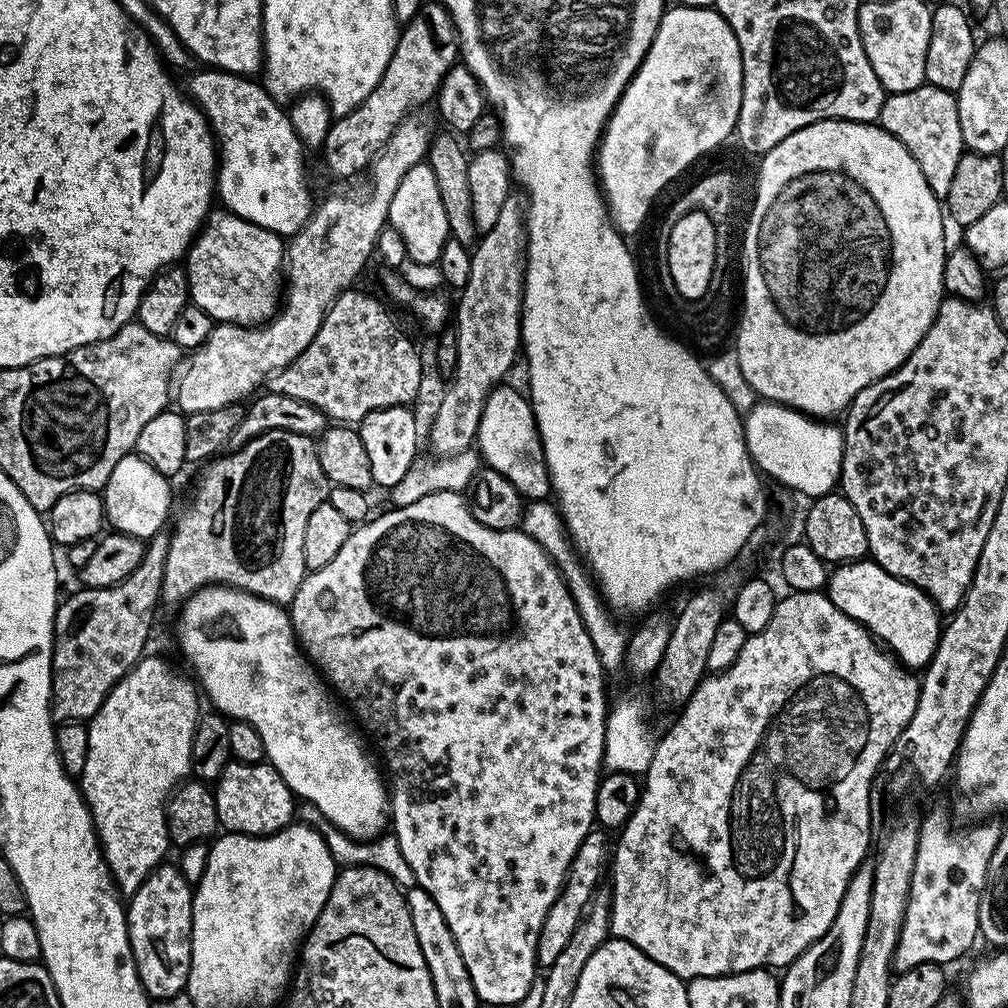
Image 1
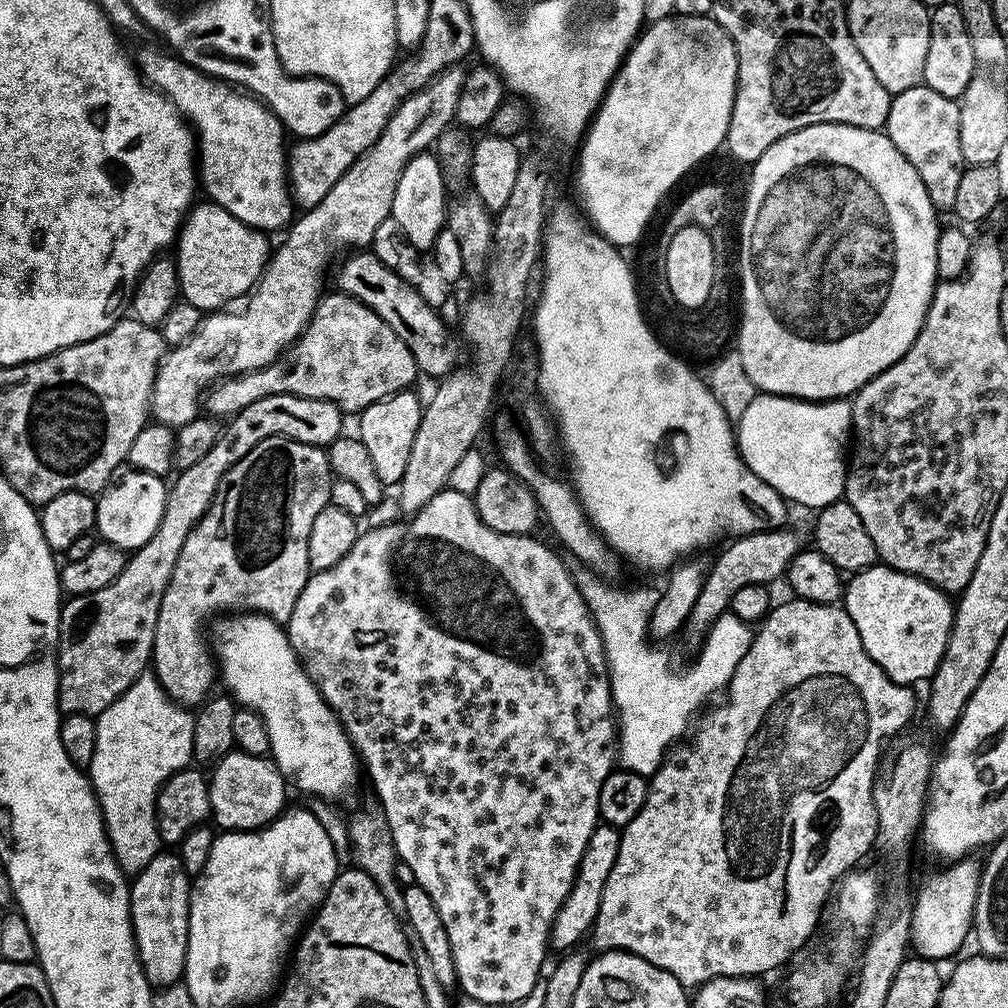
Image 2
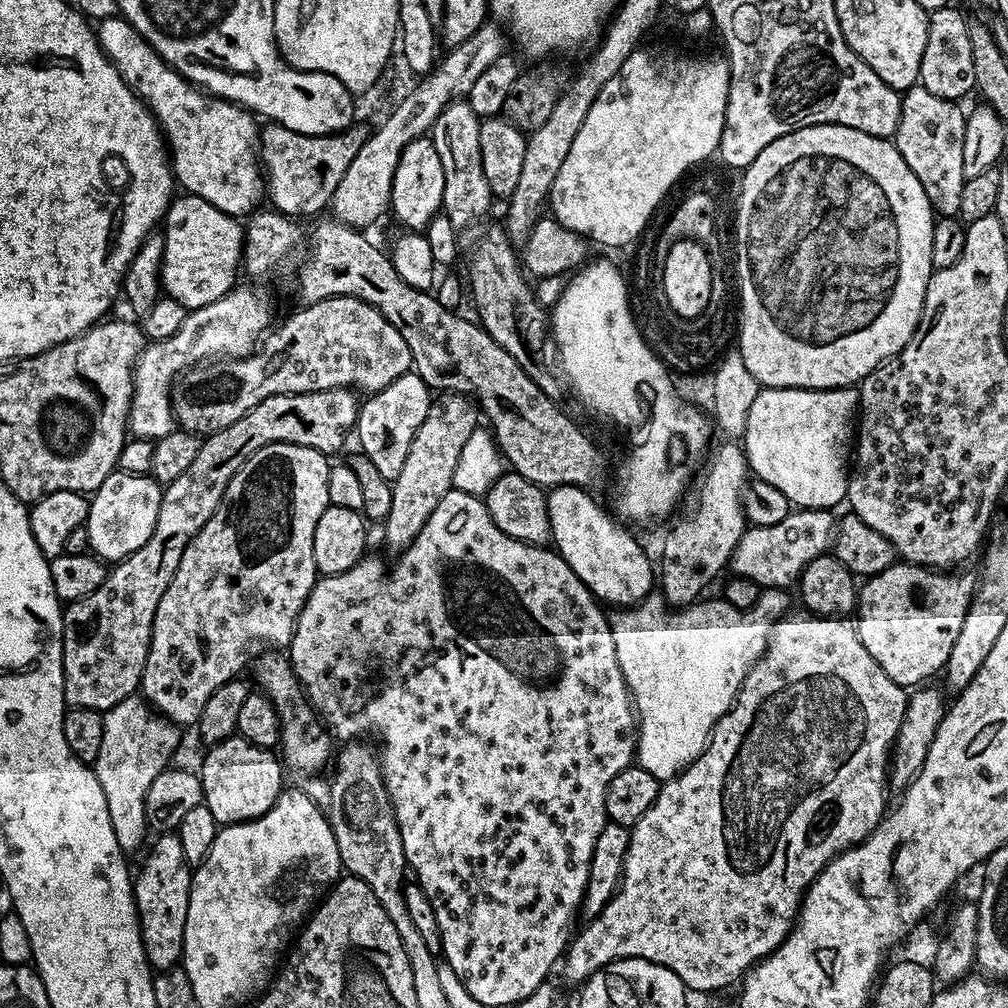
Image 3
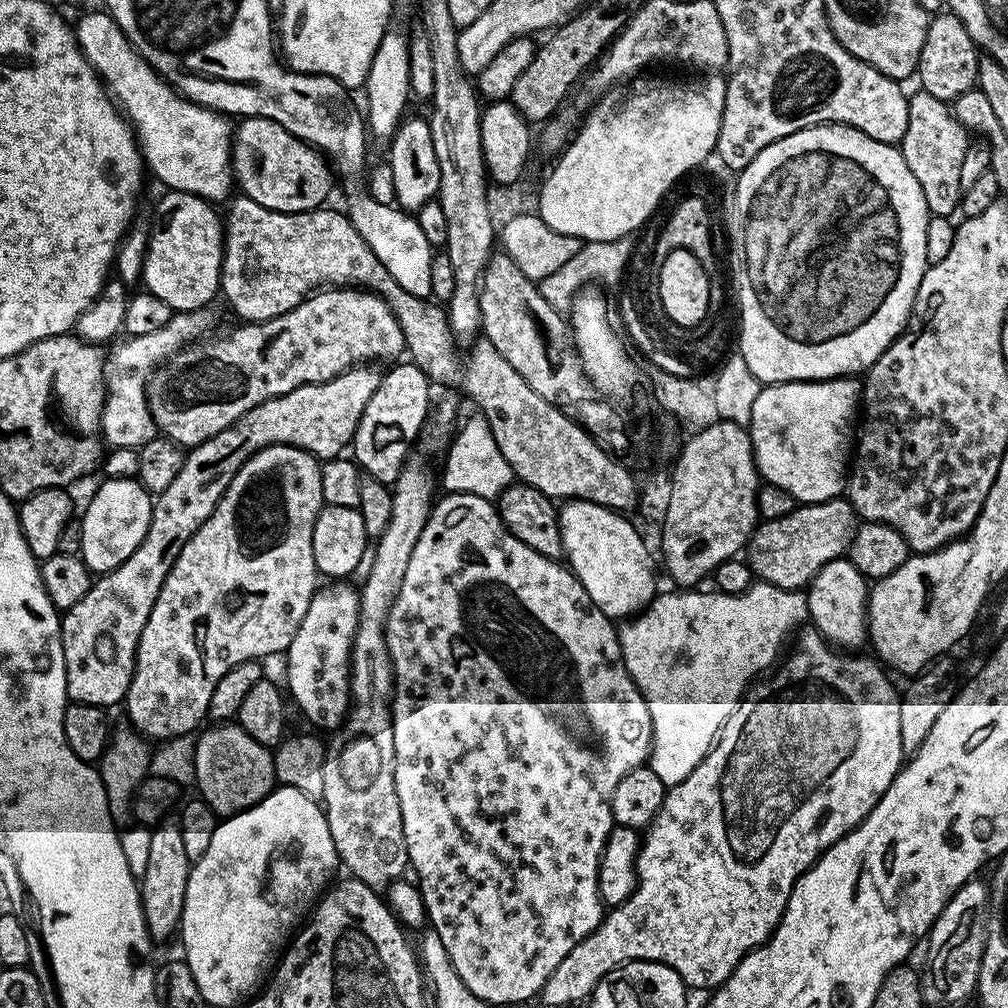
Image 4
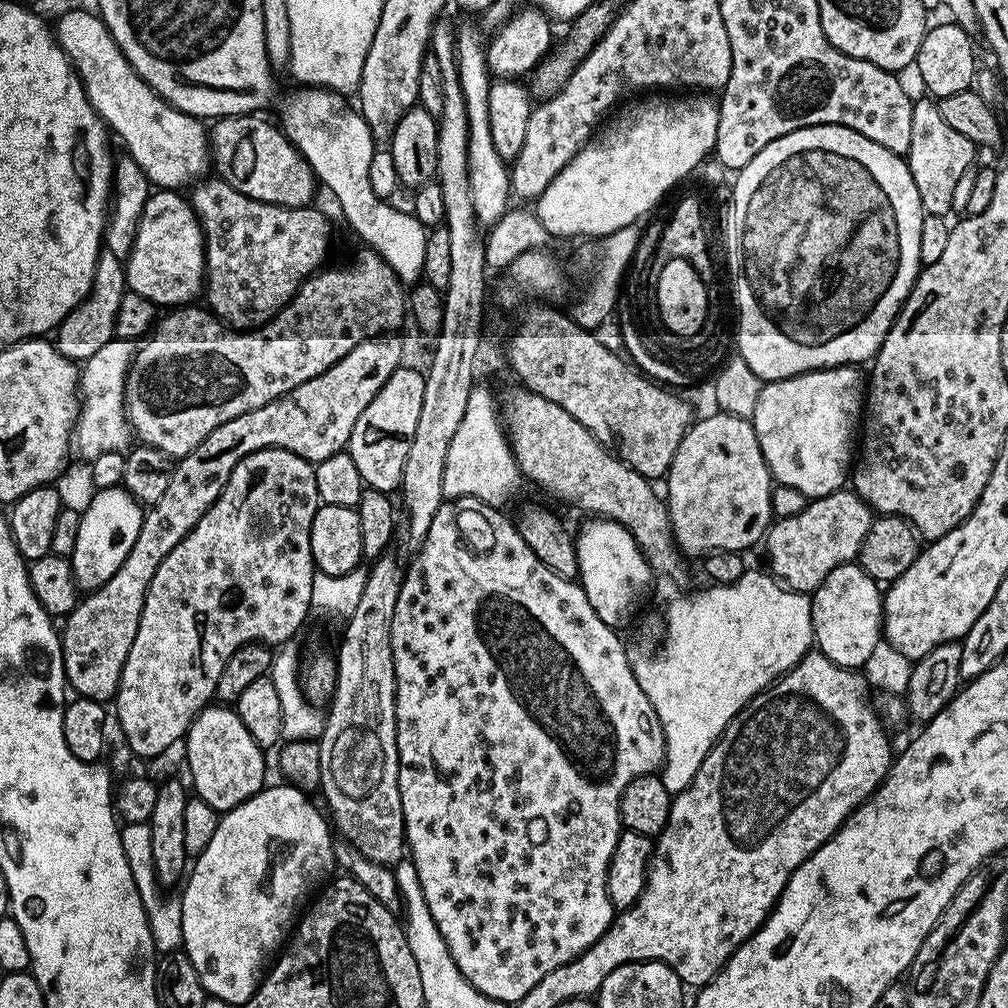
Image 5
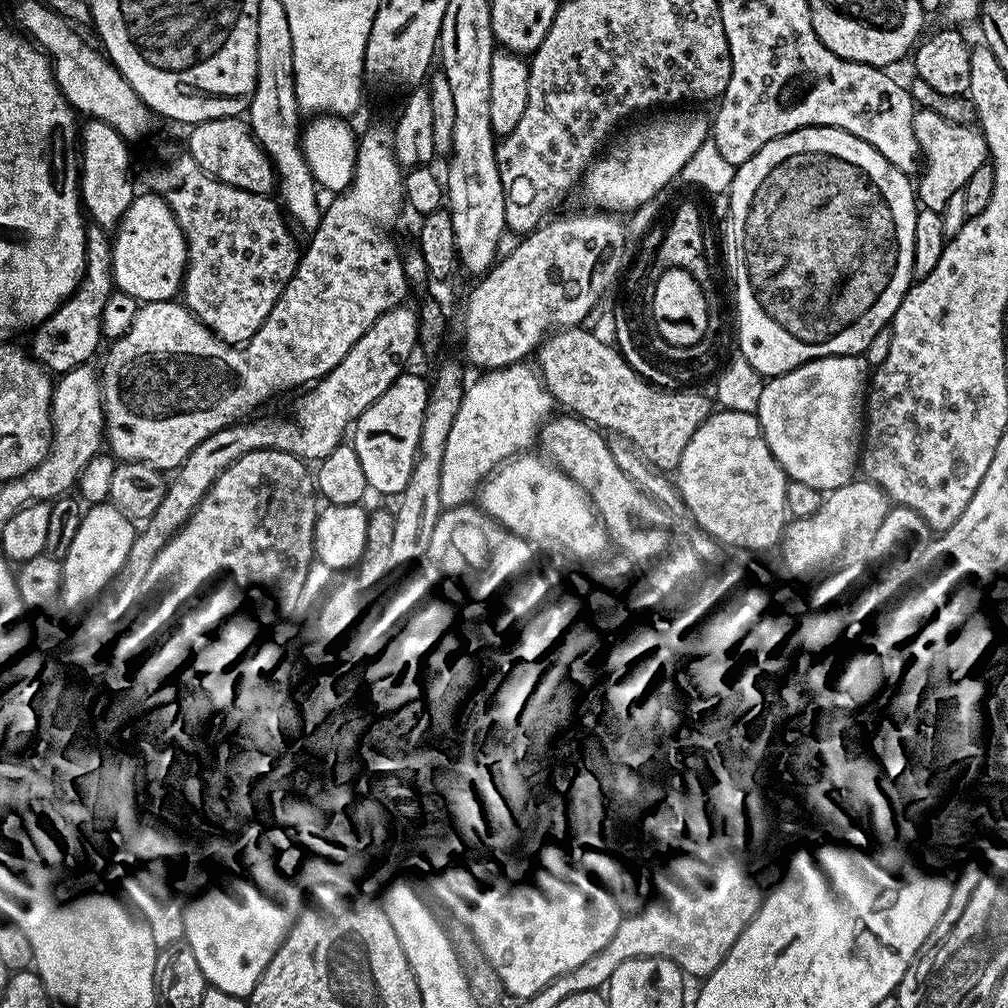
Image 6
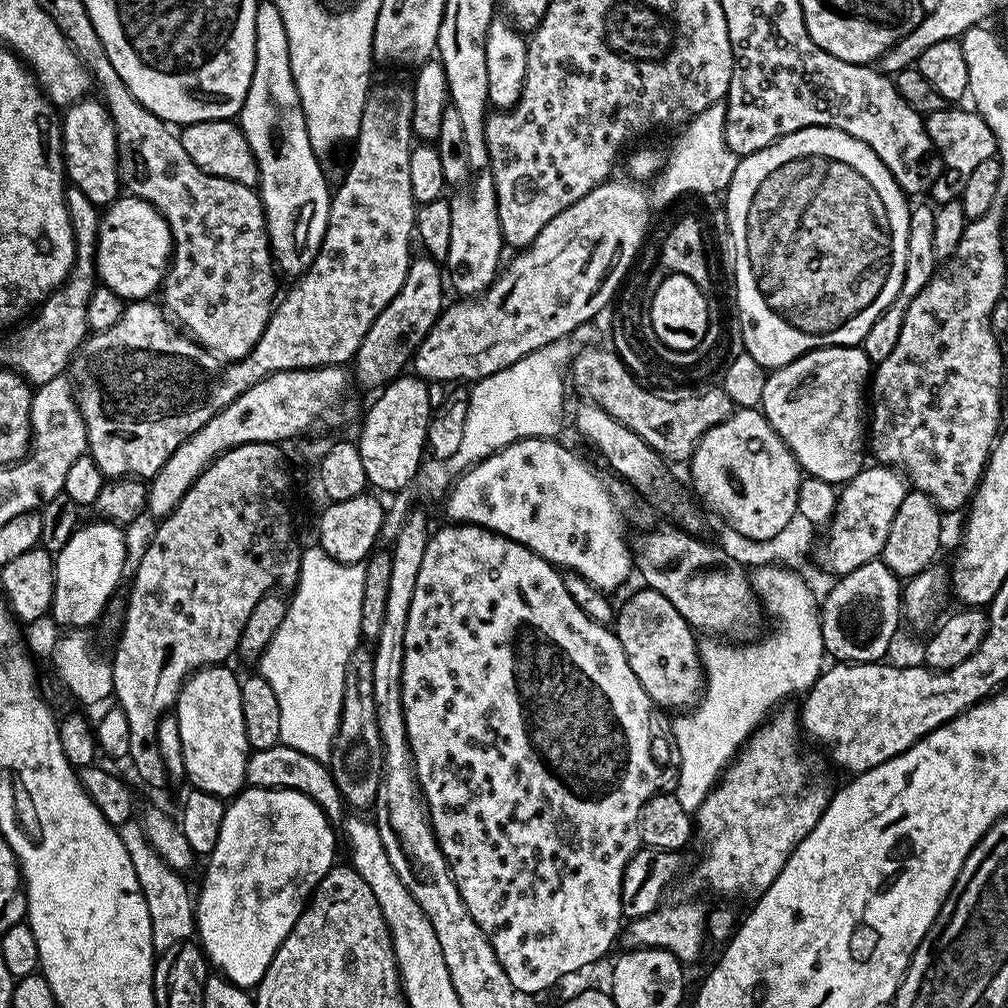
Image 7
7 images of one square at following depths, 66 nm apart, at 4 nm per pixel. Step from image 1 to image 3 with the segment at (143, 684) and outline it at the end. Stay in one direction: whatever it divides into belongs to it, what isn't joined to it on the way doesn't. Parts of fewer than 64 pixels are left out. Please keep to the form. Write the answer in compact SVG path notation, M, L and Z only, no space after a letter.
M139 695L128 696L118 702L118 706L104 713L102 750L98 750L94 771L102 786L102 794L106 794L106 810L110 810L110 826L114 826L114 838L118 838L118 846L126 854L132 854L135 848L145 847L144 835L150 832L146 822L146 790L150 790L150 782L154 782L154 778L158 778L158 774L162 774L173 763L172 755L180 744L180 732L177 725L153 711Z

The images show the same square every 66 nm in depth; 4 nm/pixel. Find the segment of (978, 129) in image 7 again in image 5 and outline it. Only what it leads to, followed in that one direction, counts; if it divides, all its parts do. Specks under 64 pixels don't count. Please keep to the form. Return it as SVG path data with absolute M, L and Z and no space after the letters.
M917 99L912 105L910 150L906 159L914 178L914 186L918 186L918 198L925 213L929 216L947 217L952 212L951 203L958 178L962 178L962 174L966 174L966 170L977 163L978 149L970 142L970 138L966 138L966 134L958 134L958 130L953 130L942 119L935 99L927 99Z

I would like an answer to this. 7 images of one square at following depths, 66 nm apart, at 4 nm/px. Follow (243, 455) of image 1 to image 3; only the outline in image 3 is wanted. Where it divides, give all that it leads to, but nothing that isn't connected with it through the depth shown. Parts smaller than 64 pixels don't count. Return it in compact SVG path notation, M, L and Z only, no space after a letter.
M267 444L254 454L250 454L250 458L237 470L234 478L230 478L222 494L222 502L218 502L218 510L214 510L210 522L206 522L206 526L202 526L202 530L198 530L196 537L186 546L182 562L178 562L178 570L174 570L174 578L170 586L166 586L166 594L162 594L162 602L158 602L158 610L154 614L150 648L140 679L139 691L143 699L164 719L171 720L177 726L195 725L196 719L202 714L202 706L206 706L206 701L210 699L210 694L214 694L214 690L218 690L218 686L222 686L227 680L239 677L243 673L240 671L248 660L247 652L251 650L252 644L273 644L274 647L284 650L292 643L296 619L300 617L302 606L318 579L314 562L314 526L318 526L318 518L322 518L329 505L329 467L329 457L310 446Z

